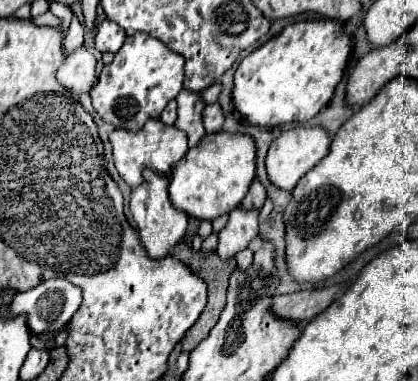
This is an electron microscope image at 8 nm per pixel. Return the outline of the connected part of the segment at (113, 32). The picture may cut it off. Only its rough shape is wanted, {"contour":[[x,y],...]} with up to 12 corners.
{"contour":[[96,19],[94,45],[116,53],[126,39],[110,19]]}

